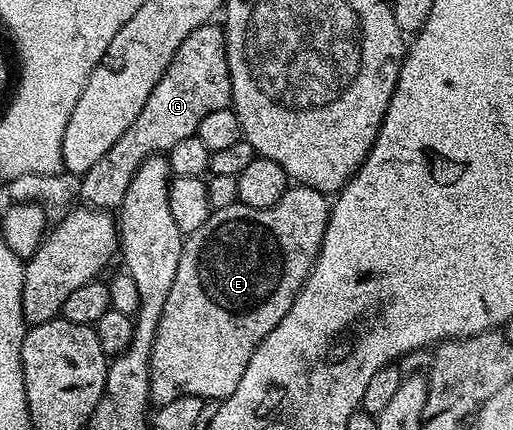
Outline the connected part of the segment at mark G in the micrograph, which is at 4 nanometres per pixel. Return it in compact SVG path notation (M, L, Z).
M209 22L198 26L198 30L190 30L186 34L186 42L178 46L178 54L166 66L166 74L158 78L158 86L150 90L150 98L146 98L146 106L134 122L130 122L130 130L86 170L81 180L79 199L87 207L105 210L119 209L126 198L126 186L130 186L130 178L142 166L148 156L166 154L182 138L196 135L198 122L206 118L214 110L229 107L232 102L230 86L230 66L226 54L224 30L219 23Z

